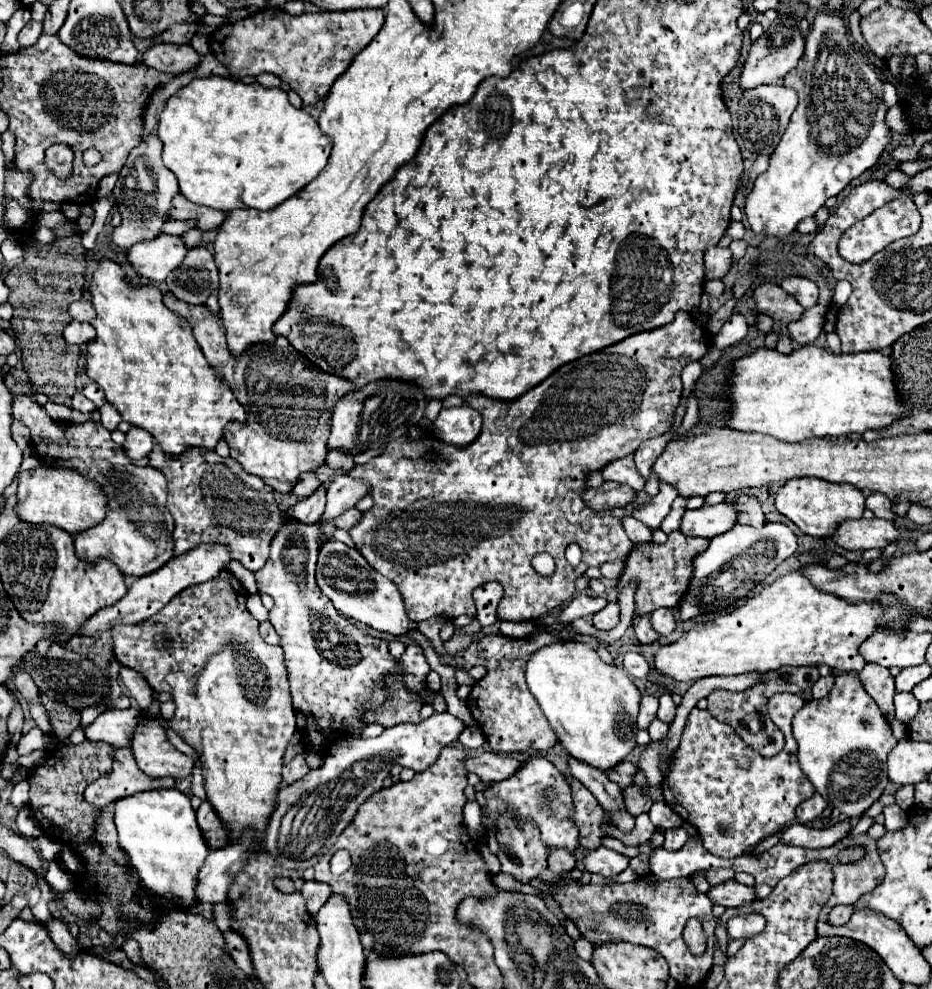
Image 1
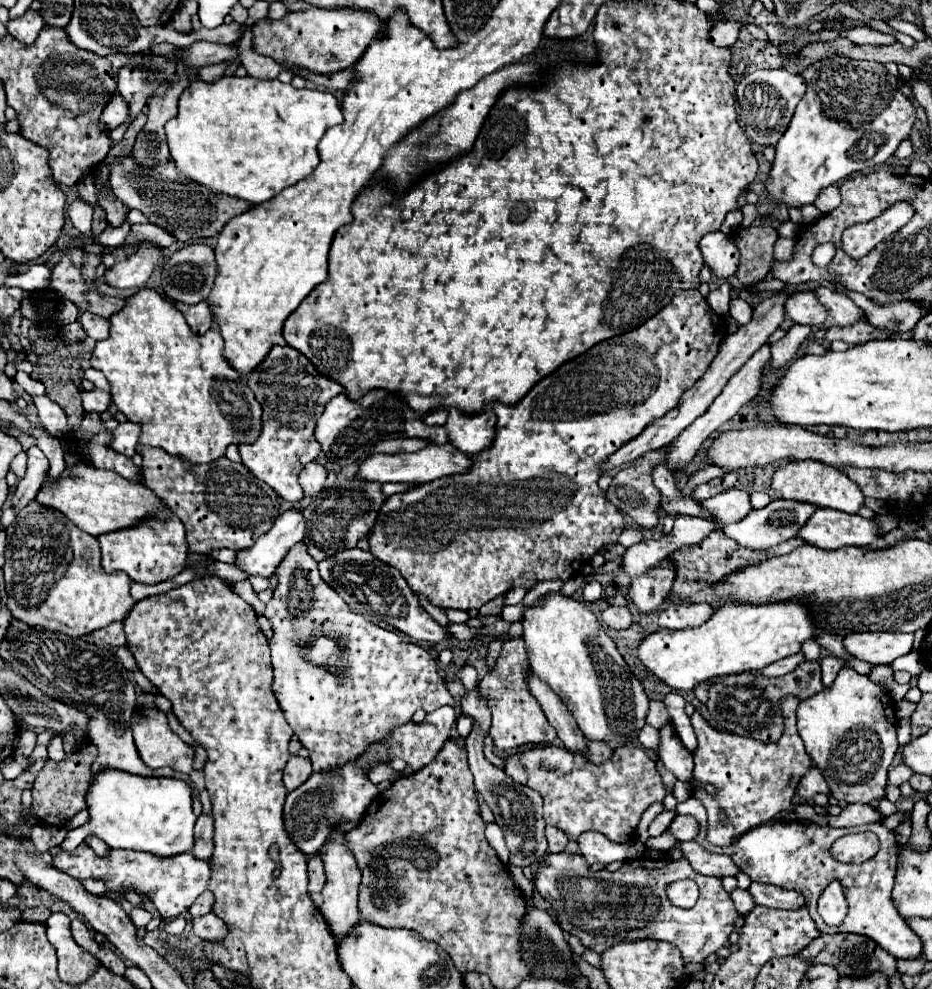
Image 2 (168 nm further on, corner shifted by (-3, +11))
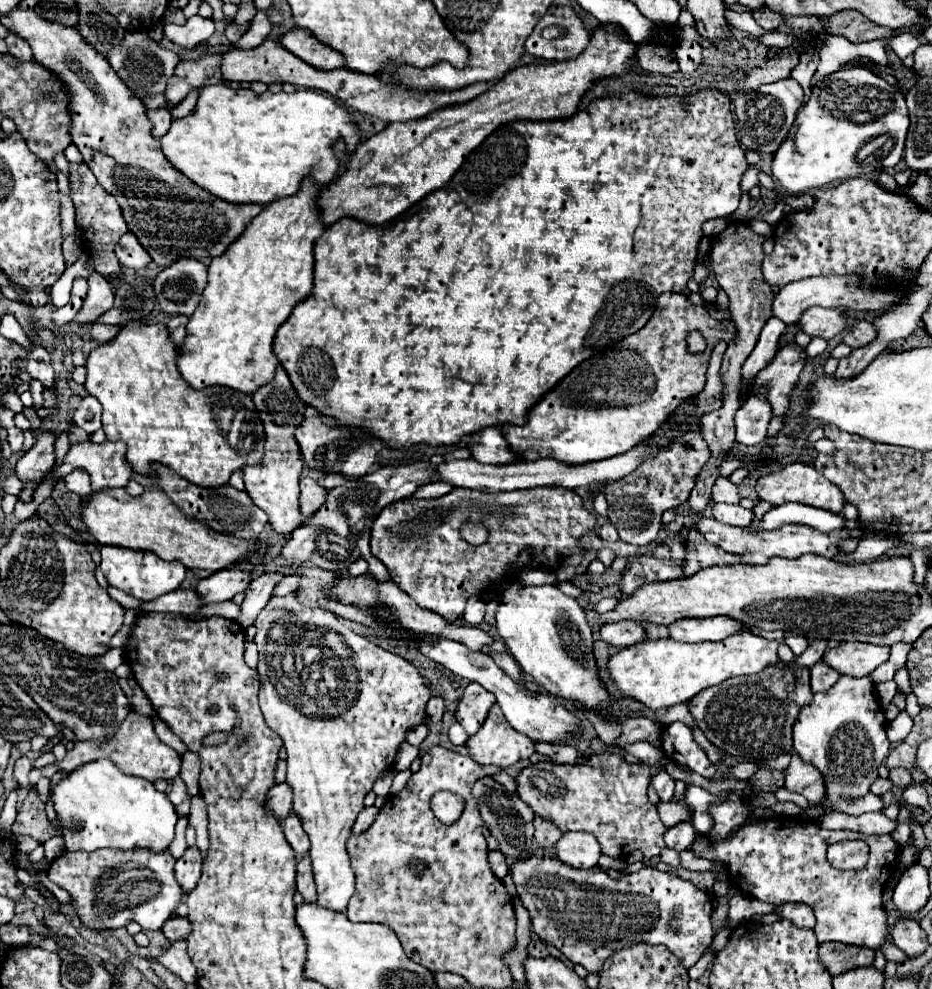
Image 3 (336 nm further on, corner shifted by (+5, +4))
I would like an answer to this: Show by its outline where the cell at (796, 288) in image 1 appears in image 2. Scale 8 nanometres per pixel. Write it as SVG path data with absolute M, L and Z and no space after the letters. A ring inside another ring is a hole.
M819 284L819 286L815 286L811 292L813 292L813 294L817 296L817 300L827 308L831 322L837 324L837 326L849 326L853 320L857 320L857 318L863 316L863 312L859 310L859 306L853 304L851 298L847 298L847 296L841 294L841 292L835 292L835 290L829 288L829 286Z

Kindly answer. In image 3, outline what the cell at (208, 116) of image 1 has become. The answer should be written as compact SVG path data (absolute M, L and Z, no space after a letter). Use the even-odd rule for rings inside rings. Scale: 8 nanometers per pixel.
M223 83L201 87L197 107L191 115L175 119L167 135L161 137L165 157L175 169L197 183L211 195L229 203L259 203L267 205L283 197L291 197L301 189L301 181L311 177L315 185L329 185L341 173L341 163L333 153L333 143L343 139L347 153L353 155L361 143L361 131L355 119L335 99L319 91L295 93L255 93L245 87L227 87Z

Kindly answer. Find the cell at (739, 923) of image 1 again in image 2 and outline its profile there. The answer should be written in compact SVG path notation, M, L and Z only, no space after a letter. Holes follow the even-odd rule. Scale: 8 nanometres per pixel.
M547 854L535 874L535 886L541 896L551 902L561 928L579 936L583 946L593 948L599 954L619 940L655 938L679 948L685 964L705 962L709 954L715 954L727 944L729 934L735 928L735 920L739 918L739 912L721 880L695 874L687 858L635 858L627 860L619 870L607 872L591 870L581 854ZM685 878L695 880L701 892L691 910L673 906L665 894L665 886L669 882Z

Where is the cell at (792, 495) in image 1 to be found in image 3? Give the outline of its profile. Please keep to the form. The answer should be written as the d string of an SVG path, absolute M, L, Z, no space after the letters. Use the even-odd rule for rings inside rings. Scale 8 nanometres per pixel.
M791 463L791 465L785 465L777 473L769 473L765 477L757 479L757 495L763 501L771 503L773 507L795 501L795 503L827 509L833 513L841 513L841 509L845 505L845 497L843 497L841 489L835 483L831 483L829 479L825 479L813 465L807 465L807 463Z

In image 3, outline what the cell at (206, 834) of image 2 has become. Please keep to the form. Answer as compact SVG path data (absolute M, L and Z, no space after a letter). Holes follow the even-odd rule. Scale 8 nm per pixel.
M189 847L185 855L175 863L175 879L181 885L185 895L197 887L199 877L201 877L201 863L203 859L197 847Z

